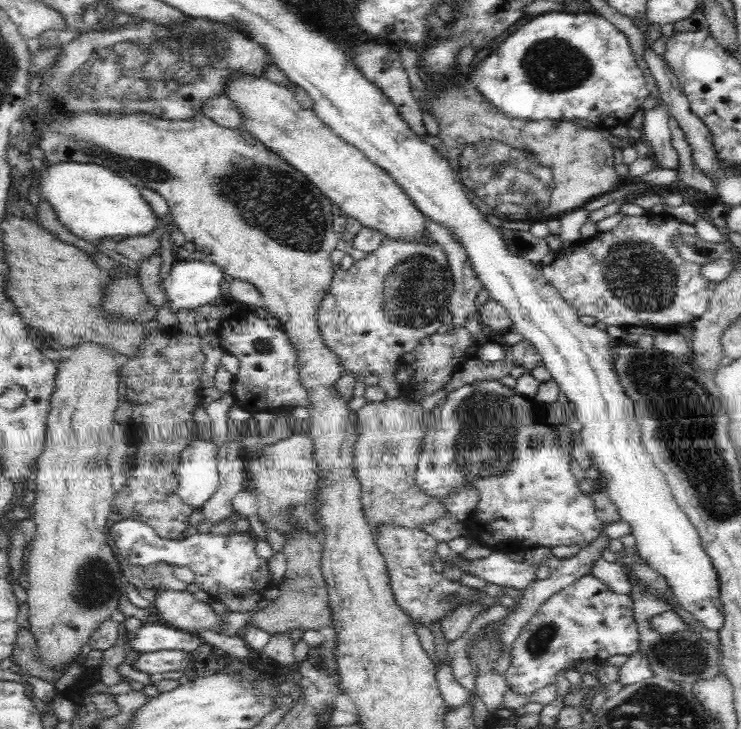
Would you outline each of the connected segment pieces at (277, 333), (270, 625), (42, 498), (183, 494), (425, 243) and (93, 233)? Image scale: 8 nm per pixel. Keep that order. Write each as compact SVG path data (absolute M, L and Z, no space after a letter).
M260 311L255 314L248 314L246 318L232 320L236 332L218 332L220 346L225 354L230 354L238 361L238 368L235 374L231 394L237 406L240 406L251 415L256 412L281 412L298 406L308 408L308 389L300 383L300 367L297 366L297 350L292 346L292 339L282 328L274 328L272 324L266 323Z
M298 530L286 539L284 556L287 558L287 570L283 583L279 586L280 594L263 612L258 612L246 625L252 624L270 634L288 633L292 630L324 630L334 624L333 613L328 598L328 583L324 579L320 564L322 544L312 534Z
M82 344L77 345L76 348L72 348L73 353L69 359L64 362L58 363L58 372L56 374L56 388L52 393L50 400L49 414L48 414L48 428L46 428L46 445L44 446L44 452L42 456L36 460L37 462L37 474L33 484L38 484L38 488L32 488L36 495L34 500L34 516L36 520L36 537L33 540L33 548L31 549L30 557L28 562L25 563L25 569L23 573L23 583L27 592L27 602L30 606L29 615L29 626L30 632L34 635L34 638L38 640L38 649L40 652L37 653L37 658L40 662L46 663L50 667L59 667L64 663L74 662L72 658L80 654L80 647L87 642L91 637L91 634L106 620L112 619L114 612L120 609L121 599L126 592L128 586L127 579L123 576L122 568L120 563L113 554L111 547L108 545L108 532L106 525L108 518L112 513L112 506L115 500L115 492L111 486L112 474L108 469L107 454L111 449L113 441L112 430L114 420L114 411L116 405L120 402L119 396L116 393L117 384L119 382L119 364L120 361L116 360L115 356L111 355L106 348L103 348L102 344Z
M194 439L182 449L179 458L177 496L183 501L183 505L196 506L197 509L200 509L202 504L210 499L219 486L217 467L217 449L212 441Z
M430 236L420 240L390 240L384 237L380 248L356 261L349 270L335 270L328 292L319 302L315 312L319 337L335 356L338 356L340 368L352 372L359 380L367 376L376 376L378 385L390 398L398 398L404 392L404 383L398 381L398 367L406 352L412 352L420 340L432 336L442 325L442 316L448 312L450 295L453 291L453 277L450 273L447 257L439 244L431 244Z
M65 161L58 163L58 166L42 166L42 194L48 198L48 202L56 208L57 218L66 228L84 240L96 242L104 238L132 238L134 236L148 236L152 234L161 223L158 222L158 215L150 208L144 200L140 187L134 186L127 178L118 176L109 168L94 163L73 163Z

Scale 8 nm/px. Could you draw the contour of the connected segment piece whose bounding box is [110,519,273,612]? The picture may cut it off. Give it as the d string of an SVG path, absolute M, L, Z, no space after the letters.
M122 520L110 529L120 556L137 566L164 561L169 565L188 566L194 574L200 590L208 592L212 600L224 603L230 612L248 612L256 608L270 585L267 561L256 556L256 541L248 534L210 536L194 534L186 540L164 540L156 532L138 520Z

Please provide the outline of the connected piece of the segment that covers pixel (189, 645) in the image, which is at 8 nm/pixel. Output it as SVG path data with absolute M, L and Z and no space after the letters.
M164 623L144 624L136 632L136 636L129 636L129 634L127 636L132 648L139 650L140 653L161 650L183 650L191 653L204 642L200 634L189 633Z

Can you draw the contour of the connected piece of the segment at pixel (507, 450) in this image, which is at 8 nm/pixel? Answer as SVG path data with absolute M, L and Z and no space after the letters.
M498 380L464 384L447 393L443 401L427 413L426 436L420 444L416 481L430 497L449 498L459 488L472 488L478 502L466 520L468 536L477 544L510 553L534 547L578 546L587 550L603 534L604 523L595 515L591 495L584 494L572 474L568 450L560 450L555 431L536 422L532 399Z

